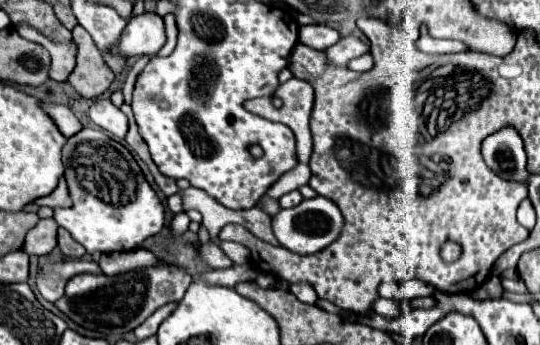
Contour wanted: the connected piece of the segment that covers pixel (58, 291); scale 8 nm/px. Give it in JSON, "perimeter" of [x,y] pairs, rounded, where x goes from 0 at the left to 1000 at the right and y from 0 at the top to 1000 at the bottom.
{"perimeter":[[[126,751],[126,757],[107,757],[107,762],[93,762],[81,768],[70,786],[70,843],[78,849],[81,867],[104,878],[107,861],[115,861],[122,820],[137,803],[137,797],[152,797],[152,791],[174,791],[174,797],[189,797],[189,780],[181,780],[181,762],[174,757],[156,757],[156,751]]]}

